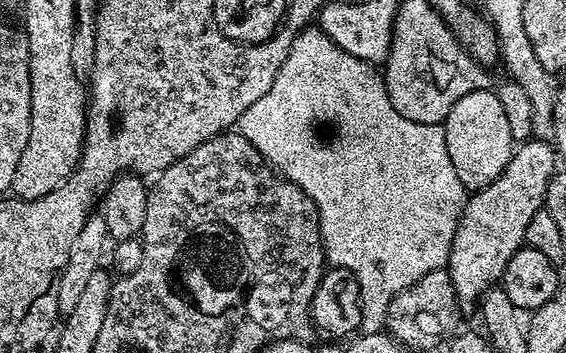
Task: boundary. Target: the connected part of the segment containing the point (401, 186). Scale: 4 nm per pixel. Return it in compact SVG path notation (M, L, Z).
M309 28L297 34L282 68L278 68L278 76L274 76L274 84L270 84L270 92L266 96L260 97L246 112L242 112L238 123L238 133L246 136L254 148L258 148L260 155L267 160L268 165L280 175L281 178L288 179L318 208L320 217L320 235L324 241L324 257L327 265L332 268L349 270L360 284L360 307L362 308L362 320L360 330L366 334L378 334L385 329L388 320L388 305L410 284L422 280L435 270L443 270L448 265L450 248L454 244L454 232L458 228L458 220L467 202L468 191L458 180L458 172L454 172L454 164L450 161L450 152L446 152L446 136L443 125L431 126L430 124L418 124L414 120L406 120L390 104L390 96L386 92L381 71L373 63L362 60L358 56L352 56L334 44L330 36L326 36L319 28Z

